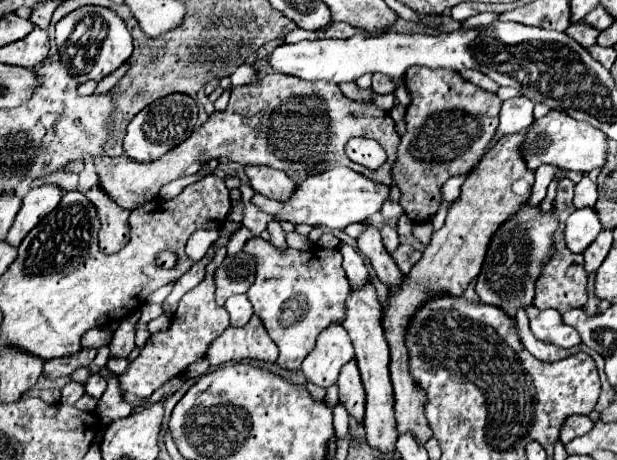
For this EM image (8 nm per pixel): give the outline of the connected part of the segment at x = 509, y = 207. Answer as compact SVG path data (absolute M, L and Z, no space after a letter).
M525 132L511 134L501 138L477 164L477 168L467 176L459 200L453 202L445 226L437 232L433 232L431 244L425 248L421 260L411 268L411 272L403 278L403 284L397 294L389 294L387 300L381 302L381 324L385 330L385 340L389 344L391 352L391 382L393 382L393 394L395 394L395 416L397 416L397 428L399 434L413 432L423 444L431 438L431 428L425 418L425 404L427 396L423 388L411 378L409 374L409 352L405 346L405 330L415 314L427 300L433 300L435 296L449 294L449 296L463 296L469 282L479 276L487 244L491 244L491 236L499 230L503 222L507 222L519 206L531 196L531 188L535 182L535 172L527 170L521 154L519 144L525 140Z

